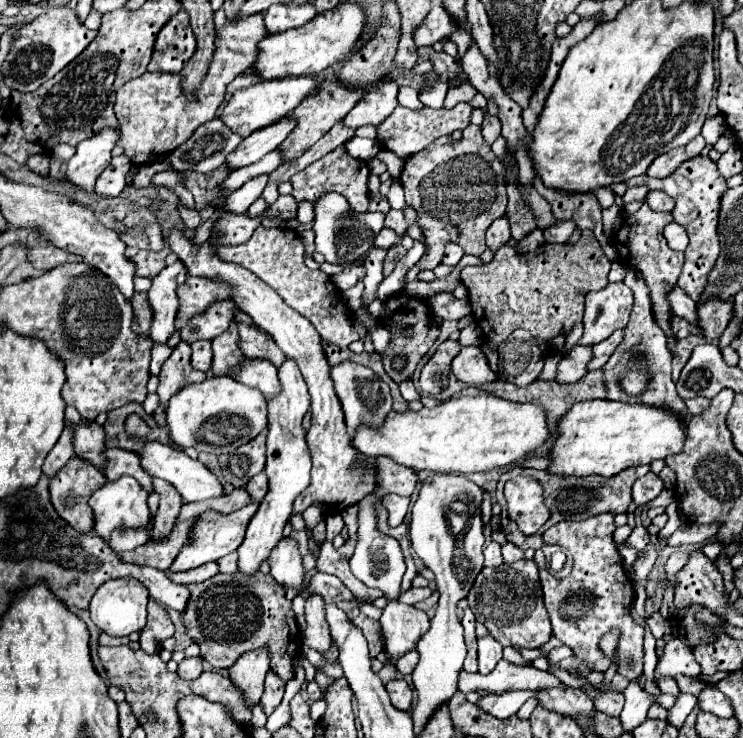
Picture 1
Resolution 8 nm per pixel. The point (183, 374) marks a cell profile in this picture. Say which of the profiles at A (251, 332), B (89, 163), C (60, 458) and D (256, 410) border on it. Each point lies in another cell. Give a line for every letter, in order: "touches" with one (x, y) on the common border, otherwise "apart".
A: apart
B: apart
C: apart
D: touches (180, 389)

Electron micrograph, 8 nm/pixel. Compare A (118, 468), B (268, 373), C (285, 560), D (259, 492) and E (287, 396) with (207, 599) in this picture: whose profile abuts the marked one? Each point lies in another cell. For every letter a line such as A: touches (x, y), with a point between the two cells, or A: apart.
A: apart
B: apart
C: touches (276, 581)
D: apart
E: touches (246, 575)

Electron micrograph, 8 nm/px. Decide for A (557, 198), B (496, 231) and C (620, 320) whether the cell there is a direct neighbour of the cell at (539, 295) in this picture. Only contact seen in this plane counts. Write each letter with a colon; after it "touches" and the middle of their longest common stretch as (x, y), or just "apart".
A: touches (599, 243)
B: touches (500, 247)
C: touches (584, 299)

